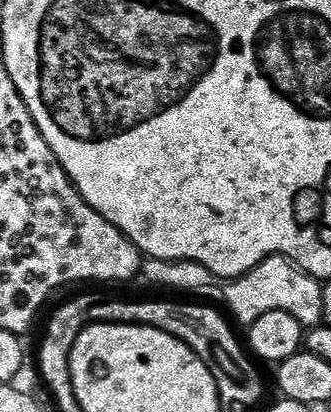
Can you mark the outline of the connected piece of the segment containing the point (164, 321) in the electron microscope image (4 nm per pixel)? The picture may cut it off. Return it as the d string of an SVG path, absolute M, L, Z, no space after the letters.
M107 299L96 301L89 309L91 323L140 323L146 327L156 327L173 337L177 337L197 357L211 361L217 345L230 344L231 335L223 331L227 323L211 307L198 307L195 303L174 303L171 299Z

